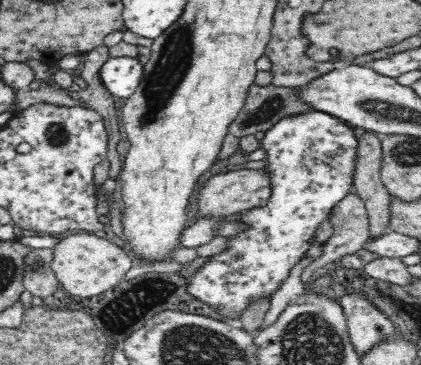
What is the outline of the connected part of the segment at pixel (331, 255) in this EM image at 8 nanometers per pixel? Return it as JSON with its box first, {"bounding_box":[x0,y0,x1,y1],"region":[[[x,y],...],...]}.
{"bounding_box":[300,195,371,285],"region":[[[346,195],[330,212],[328,222],[332,225],[334,234],[322,244],[322,250],[312,264],[308,264],[301,272],[300,283],[308,285],[308,278],[313,271],[329,263],[342,259],[346,255],[354,255],[364,248],[364,242],[371,237],[369,217],[365,202],[357,195]]]}

